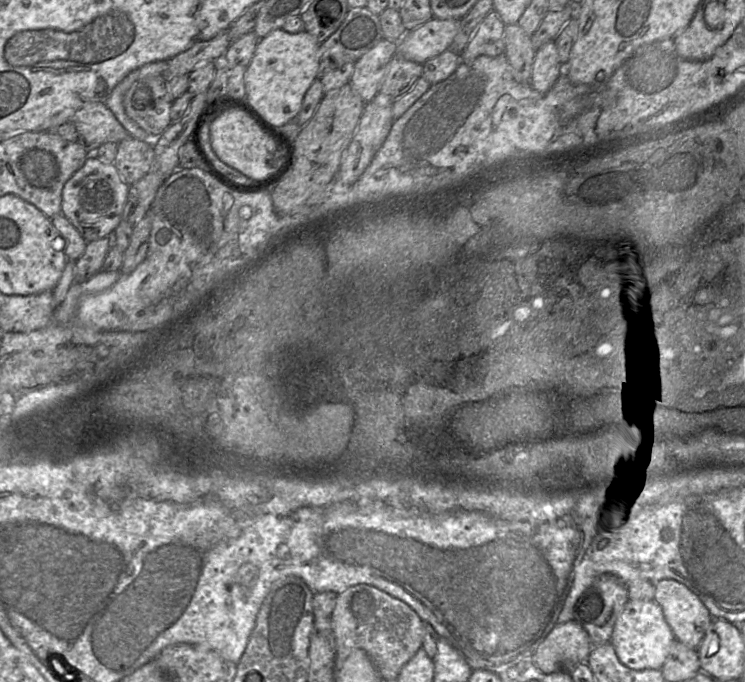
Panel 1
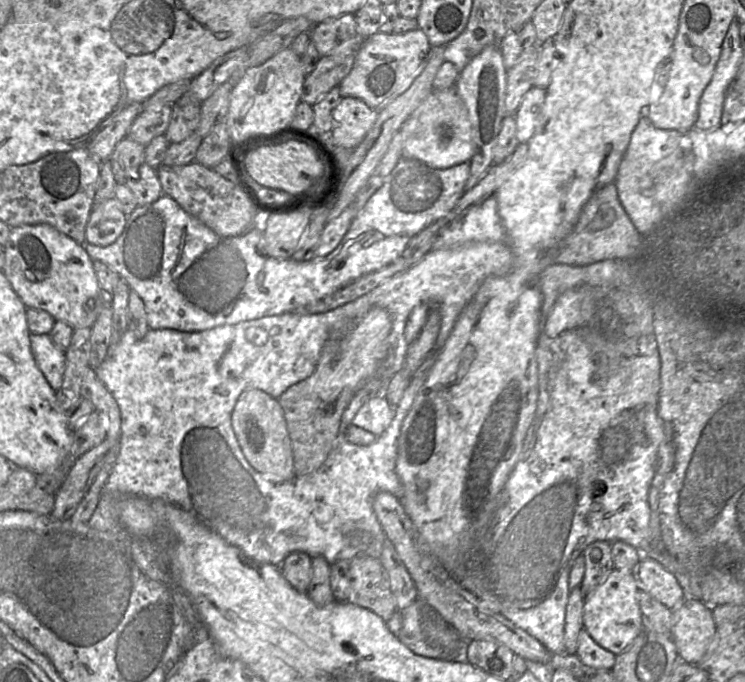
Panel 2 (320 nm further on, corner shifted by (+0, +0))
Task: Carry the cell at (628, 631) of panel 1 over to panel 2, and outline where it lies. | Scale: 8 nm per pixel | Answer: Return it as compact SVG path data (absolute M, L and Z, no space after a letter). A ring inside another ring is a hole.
M613 569L584 602L584 629L598 645L616 656L625 651L643 630L638 589L635 572Z

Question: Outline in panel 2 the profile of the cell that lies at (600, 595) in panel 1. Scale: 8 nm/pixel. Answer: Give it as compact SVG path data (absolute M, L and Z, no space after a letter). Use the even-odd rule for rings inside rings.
M605 541L593 542L585 548L582 556L585 560L585 571L579 587L585 600L614 569L611 544Z

